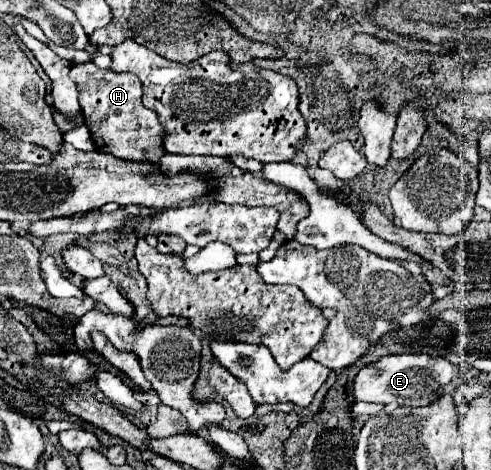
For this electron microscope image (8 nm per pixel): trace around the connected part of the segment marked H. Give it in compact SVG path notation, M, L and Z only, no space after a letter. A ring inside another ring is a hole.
M94 62L74 64L70 78L76 82L80 94L80 106L84 122L92 130L96 150L114 154L120 160L134 162L158 162L166 150L162 146L164 130L154 110L142 106L142 86L134 74L116 74L114 70L102 70Z

